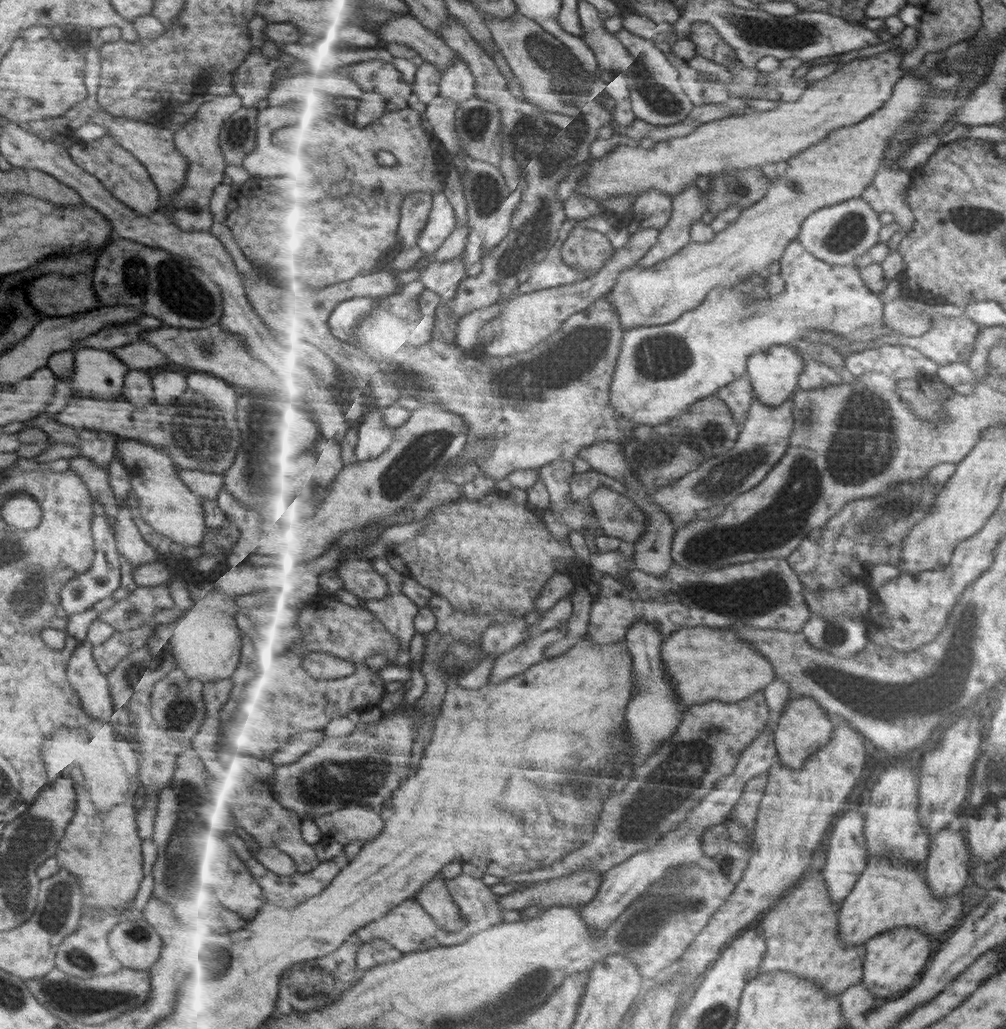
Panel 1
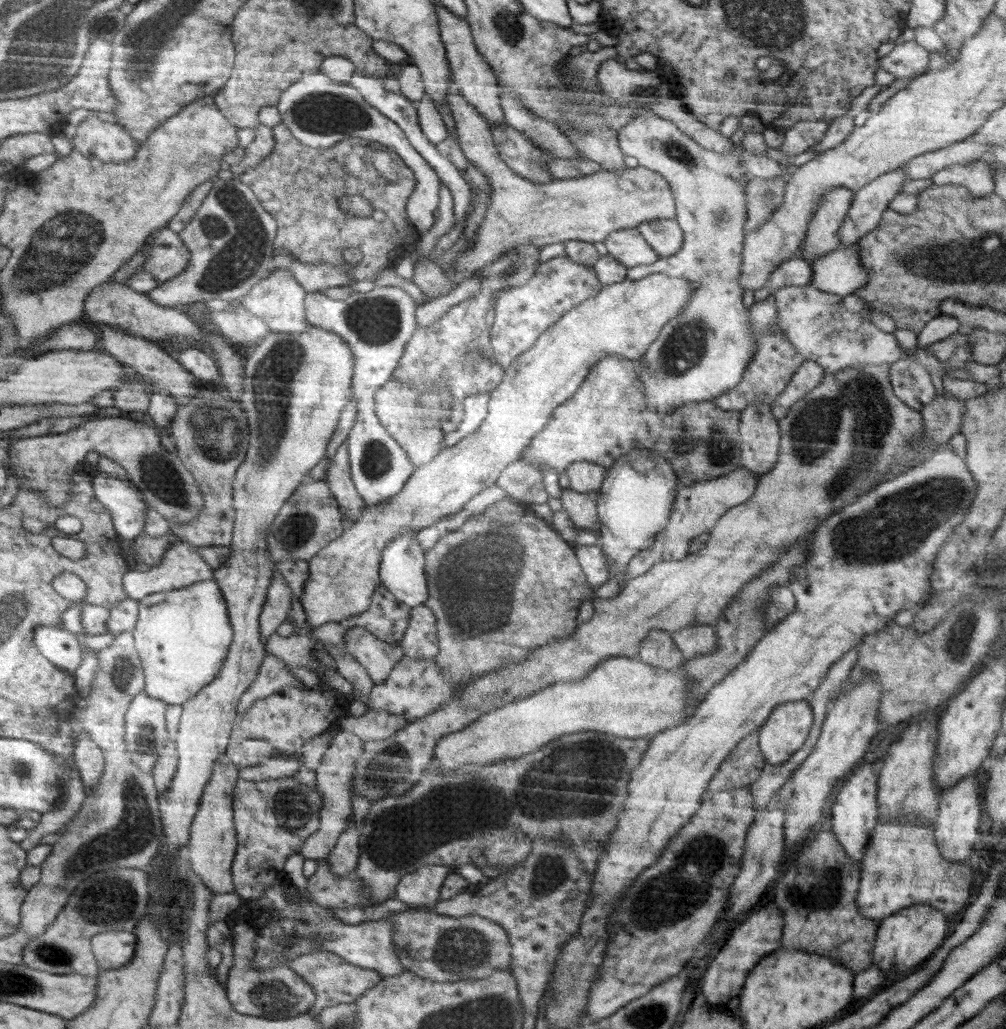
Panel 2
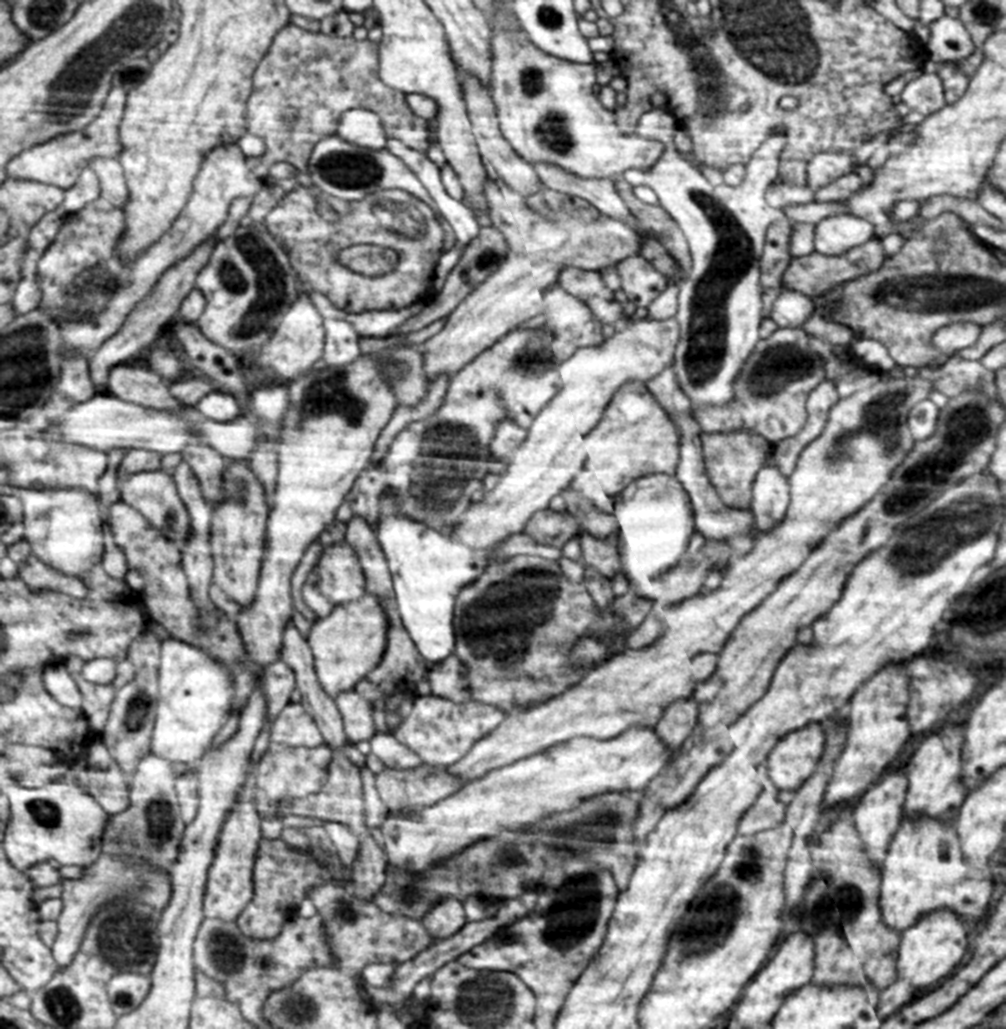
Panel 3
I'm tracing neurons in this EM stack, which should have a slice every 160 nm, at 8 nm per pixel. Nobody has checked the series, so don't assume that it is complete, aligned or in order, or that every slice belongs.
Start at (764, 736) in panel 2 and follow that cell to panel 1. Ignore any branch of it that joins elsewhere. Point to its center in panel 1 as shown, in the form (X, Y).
(803, 727)

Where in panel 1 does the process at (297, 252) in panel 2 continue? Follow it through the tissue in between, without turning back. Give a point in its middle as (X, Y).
(326, 218)

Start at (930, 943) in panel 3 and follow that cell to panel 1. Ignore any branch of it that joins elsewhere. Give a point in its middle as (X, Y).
(892, 964)

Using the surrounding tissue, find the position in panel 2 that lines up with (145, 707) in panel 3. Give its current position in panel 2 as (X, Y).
(124, 657)

